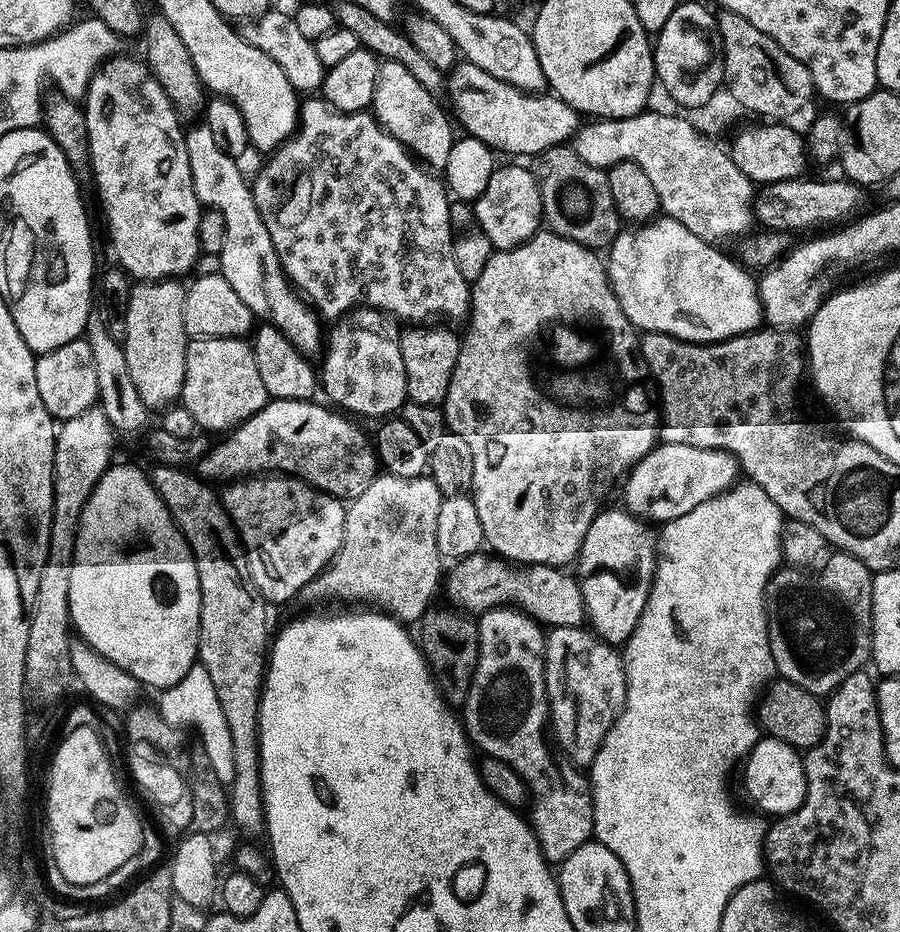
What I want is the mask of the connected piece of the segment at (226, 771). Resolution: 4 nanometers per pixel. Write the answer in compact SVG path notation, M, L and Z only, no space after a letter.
M199 662L182 678L182 682L174 682L174 686L163 689L159 693L160 704L158 711L160 717L170 726L187 730L193 728L200 744L204 747L203 759L214 770L218 782L225 786L234 782L234 741L230 739L230 726L226 726L226 714L222 714L222 706L218 703L218 694L214 691L214 682L210 682L210 674Z

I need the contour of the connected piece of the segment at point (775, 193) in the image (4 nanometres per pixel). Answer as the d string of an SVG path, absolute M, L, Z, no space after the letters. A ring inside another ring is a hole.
M797 178L795 180L783 180L782 182L763 185L763 187L755 193L752 202L755 223L773 232L795 234L795 232L804 232L807 228L816 228L812 230L823 229L820 228L823 224L832 224L828 226L843 225L845 222L851 221L853 217L861 211L860 203L864 200L863 194L860 193L863 192L861 185L854 184L847 178L839 178L840 180L808 179L809 178Z

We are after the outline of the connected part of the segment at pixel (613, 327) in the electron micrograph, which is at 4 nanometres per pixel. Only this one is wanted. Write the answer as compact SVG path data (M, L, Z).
M551 230L537 231L536 235L525 240L516 248L506 248L503 250L493 251L490 262L486 262L486 270L482 270L482 274L478 274L478 278L470 288L470 311L466 317L466 325L468 324L468 333L463 333L462 343L460 345L460 353L458 354L458 362L454 366L454 374L450 378L450 386L446 390L446 398L442 405L444 410L444 421L448 423L448 431L454 434L462 434L462 439L470 446L470 454L474 454L474 478L472 479L471 497L474 502L474 510L478 510L478 522L482 522L482 534L484 535L484 543L496 556L503 558L517 566L527 566L530 564L550 564L555 566L568 566L572 560L575 561L580 555L580 547L586 538L586 530L590 530L590 522L594 522L594 518L605 507L604 499L608 496L608 491L612 487L619 485L621 481L627 477L640 459L656 447L658 443L658 429L660 427L660 409L657 401L654 399L654 381L649 373L646 362L640 356L640 336L638 330L630 322L630 318L626 318L626 314L622 314L622 306L618 306L618 298L614 294L614 290L608 281L608 273L606 264L603 259L600 260L593 249L582 246L578 242L574 242L570 238L562 238L558 233Z

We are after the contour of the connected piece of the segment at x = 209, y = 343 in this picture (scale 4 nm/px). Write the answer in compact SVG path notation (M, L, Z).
M202 336L189 339L186 350L186 378L180 400L182 406L190 410L190 414L194 414L197 429L208 434L227 433L237 428L246 418L258 414L258 410L262 410L262 406L266 406L269 399L266 386L258 375L258 362L254 362L254 350L247 339L239 336Z

